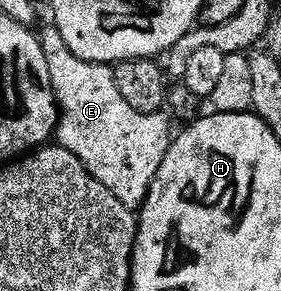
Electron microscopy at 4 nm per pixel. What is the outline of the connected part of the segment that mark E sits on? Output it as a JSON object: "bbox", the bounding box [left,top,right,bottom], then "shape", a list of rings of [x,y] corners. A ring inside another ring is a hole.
{"bbox":[40,24,172,211],"shape":[[[46,24],[40,30],[40,41],[48,60],[48,72],[60,111],[56,131],[57,145],[72,152],[72,156],[76,156],[76,160],[80,160],[80,164],[84,164],[84,168],[88,168],[88,172],[92,172],[92,176],[96,176],[96,180],[100,180],[100,184],[104,184],[104,188],[108,188],[108,192],[112,192],[112,196],[120,200],[120,204],[137,211],[152,188],[152,180],[156,180],[156,172],[160,172],[160,164],[164,164],[164,156],[172,141],[171,119],[162,112],[136,112],[136,108],[132,108],[132,104],[128,104],[128,100],[120,96],[113,69],[101,62],[86,62],[78,58],[68,48],[68,44],[64,44],[60,32],[52,24]]]}

